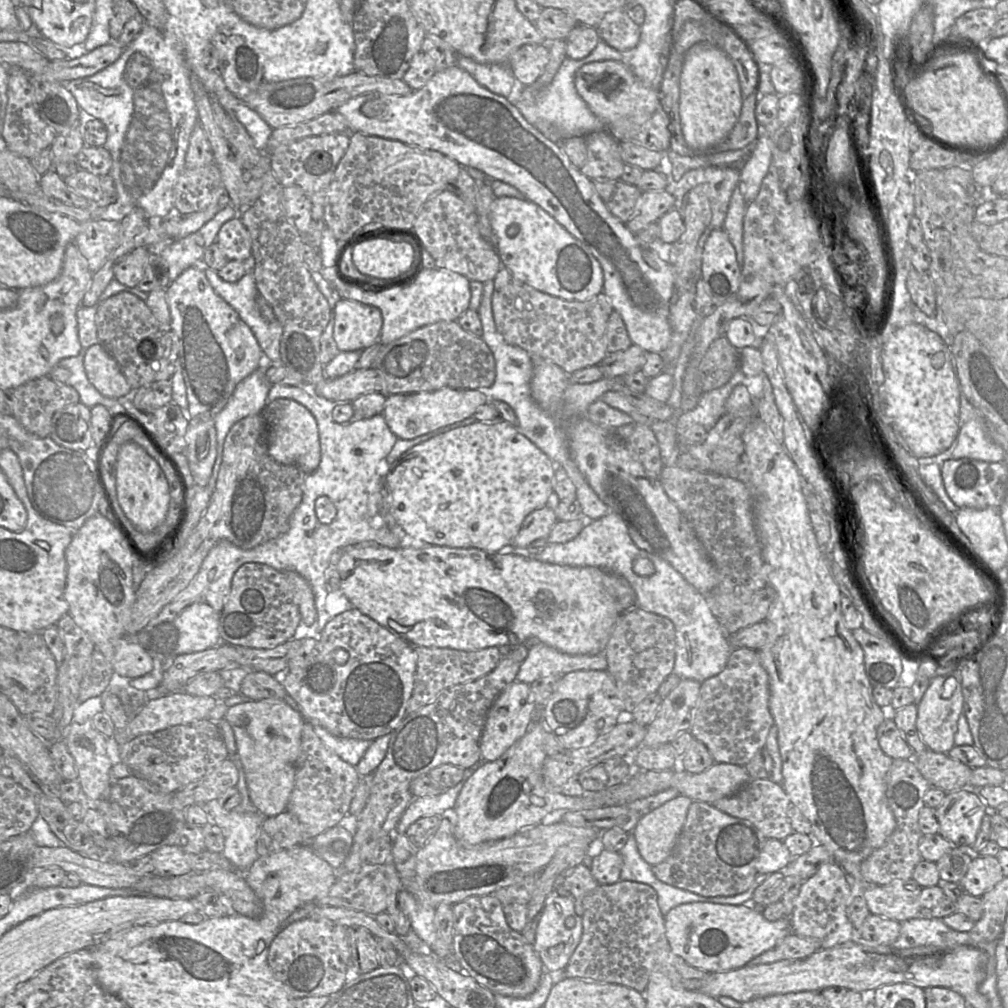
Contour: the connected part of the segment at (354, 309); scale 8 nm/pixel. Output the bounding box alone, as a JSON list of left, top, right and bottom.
[333,299,383,351]

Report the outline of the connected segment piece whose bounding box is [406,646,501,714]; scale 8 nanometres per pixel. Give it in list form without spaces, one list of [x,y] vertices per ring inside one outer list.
[[[415,646],[415,650],[417,654],[417,668],[414,676],[414,689],[406,708],[406,714],[415,712],[431,703],[446,688],[474,681],[486,675],[497,666],[501,658],[500,649],[496,646],[476,651],[424,646]]]

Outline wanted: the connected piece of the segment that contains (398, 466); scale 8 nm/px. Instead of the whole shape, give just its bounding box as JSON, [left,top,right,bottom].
[385,418,555,552]

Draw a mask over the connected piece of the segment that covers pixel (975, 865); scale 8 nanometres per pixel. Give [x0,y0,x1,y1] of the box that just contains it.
[959,856,1003,897]

